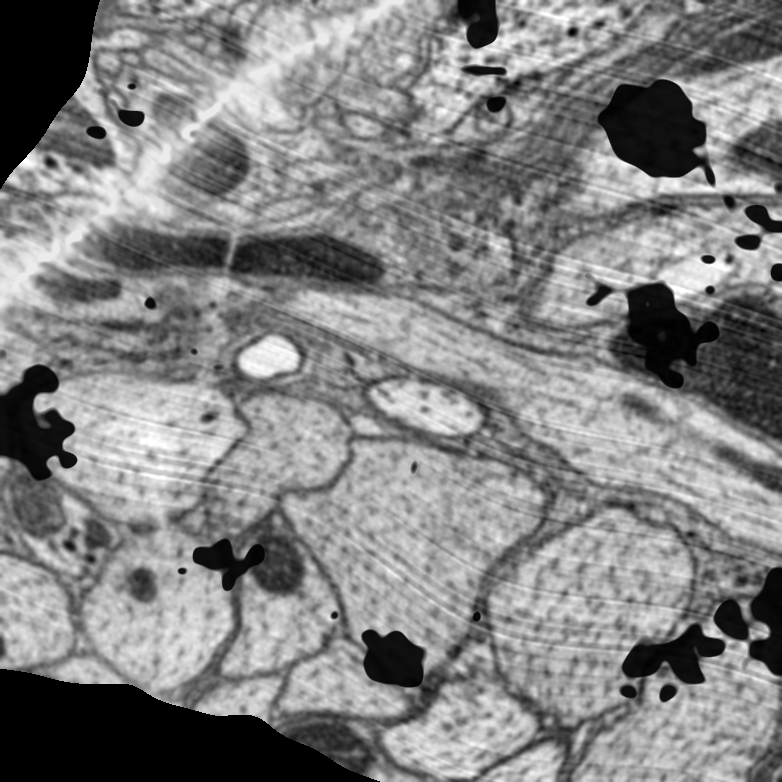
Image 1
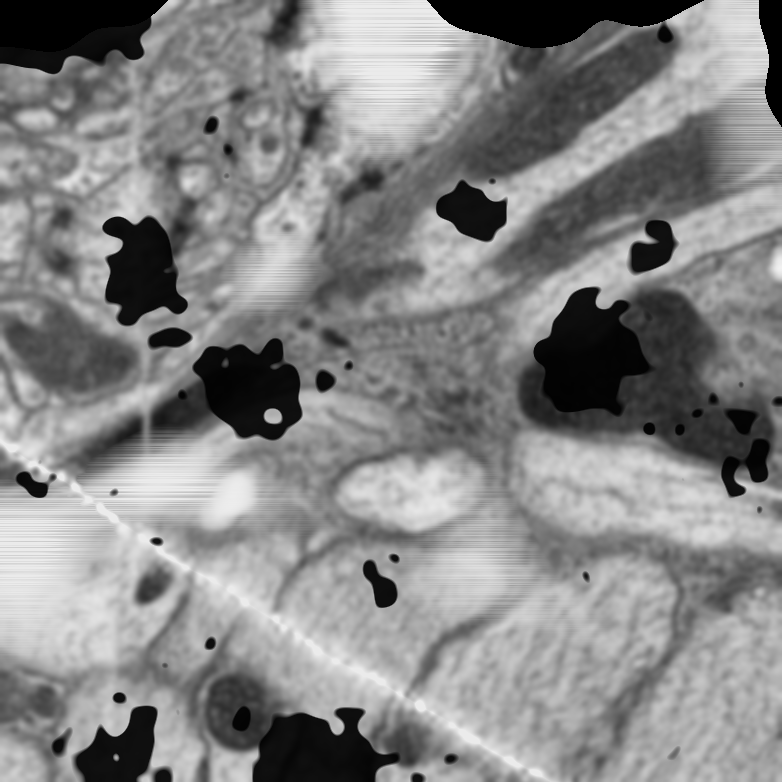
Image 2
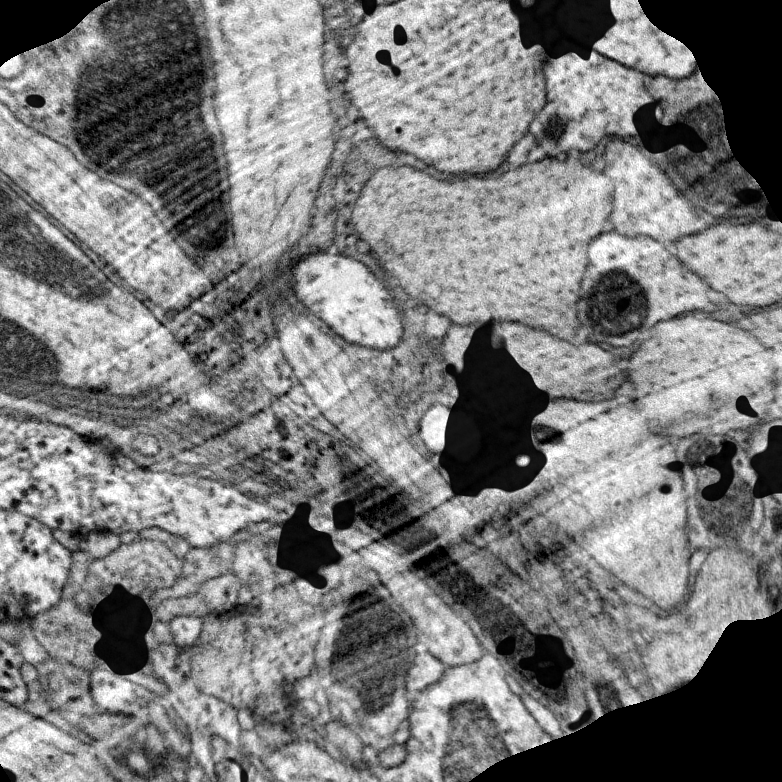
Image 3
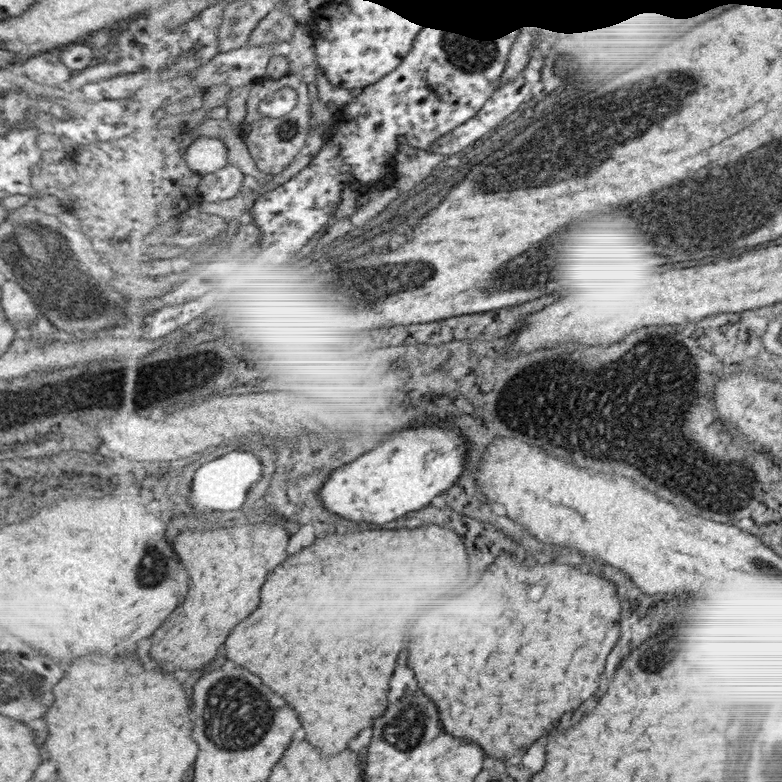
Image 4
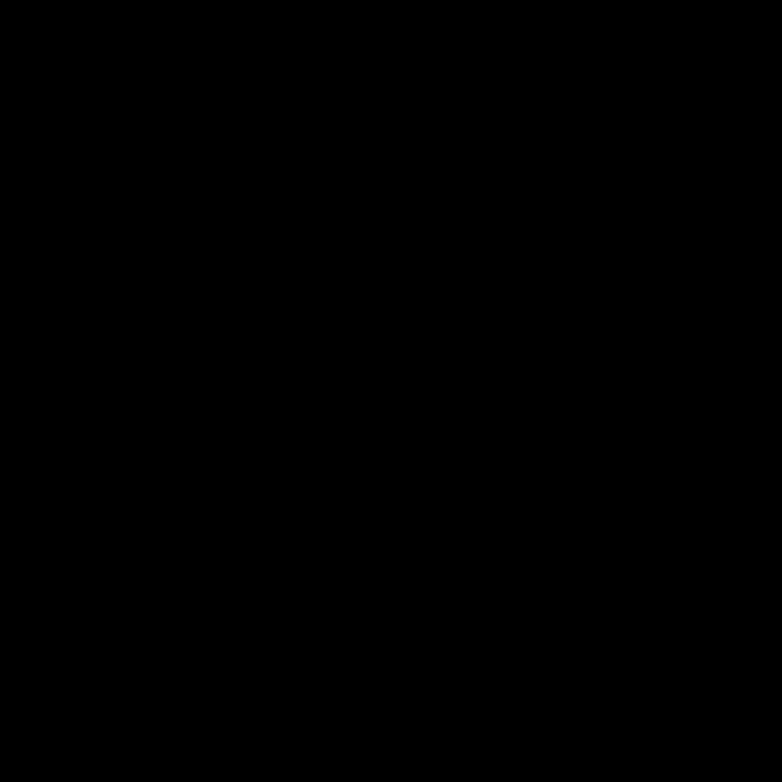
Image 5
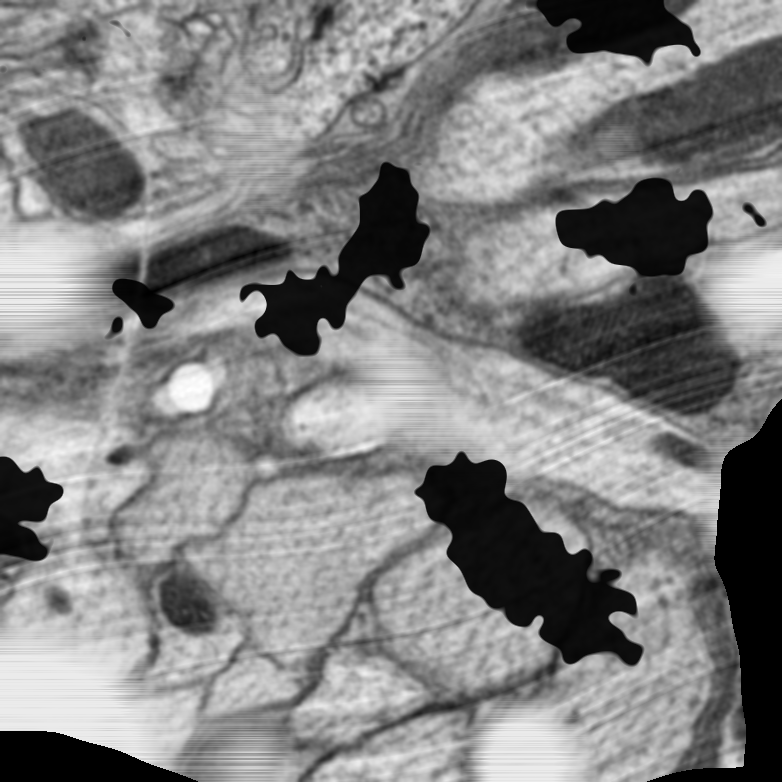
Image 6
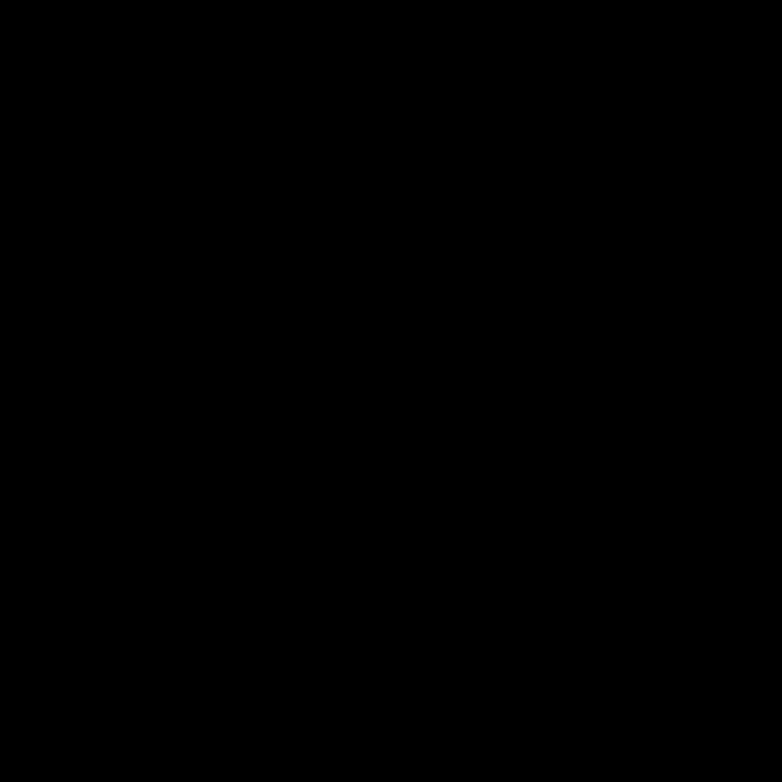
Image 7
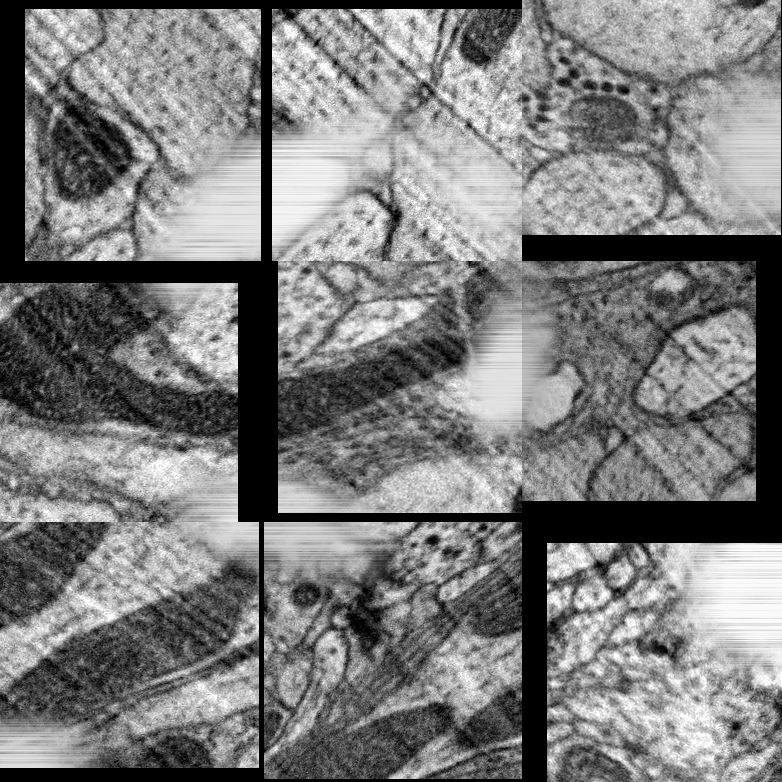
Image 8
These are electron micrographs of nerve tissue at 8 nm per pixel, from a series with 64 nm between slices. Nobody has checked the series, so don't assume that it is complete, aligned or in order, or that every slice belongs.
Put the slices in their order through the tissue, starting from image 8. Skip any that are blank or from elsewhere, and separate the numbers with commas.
8, 4, 2, 3, 6, 1

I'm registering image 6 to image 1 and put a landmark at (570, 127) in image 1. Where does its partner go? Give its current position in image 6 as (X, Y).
(435, 115)

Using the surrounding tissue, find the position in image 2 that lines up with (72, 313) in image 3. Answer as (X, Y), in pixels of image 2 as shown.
(534, 204)

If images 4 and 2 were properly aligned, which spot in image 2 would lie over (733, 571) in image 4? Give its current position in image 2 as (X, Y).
(774, 520)

